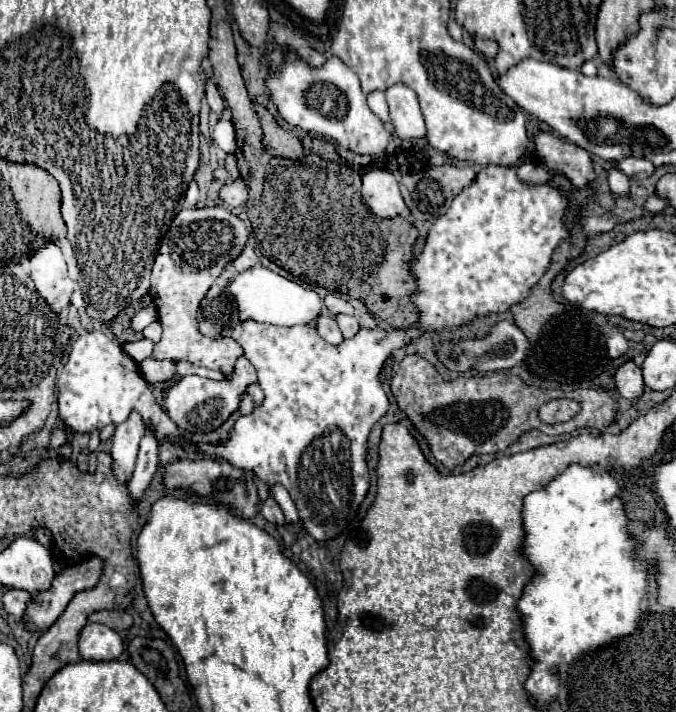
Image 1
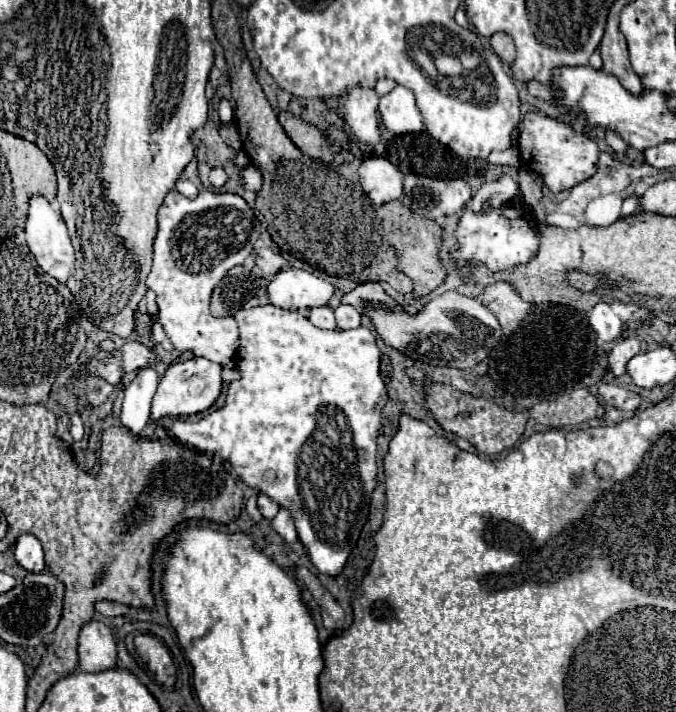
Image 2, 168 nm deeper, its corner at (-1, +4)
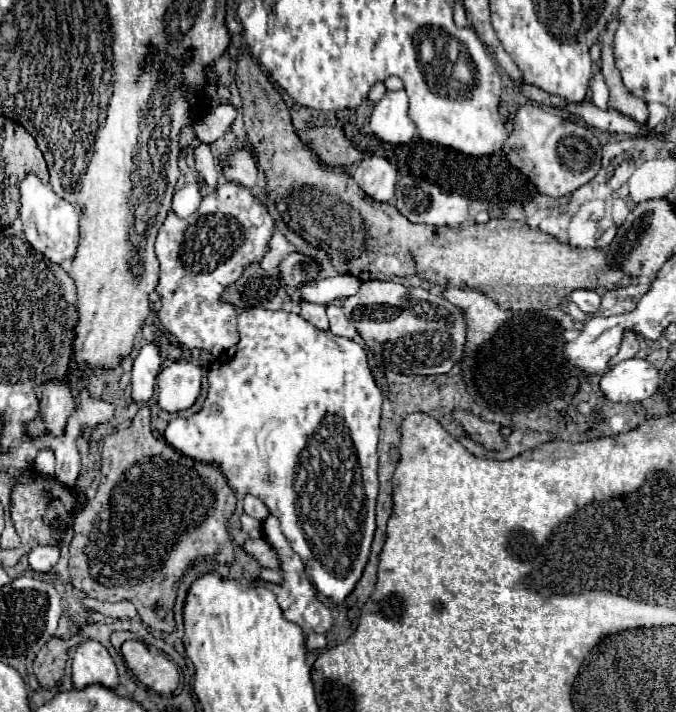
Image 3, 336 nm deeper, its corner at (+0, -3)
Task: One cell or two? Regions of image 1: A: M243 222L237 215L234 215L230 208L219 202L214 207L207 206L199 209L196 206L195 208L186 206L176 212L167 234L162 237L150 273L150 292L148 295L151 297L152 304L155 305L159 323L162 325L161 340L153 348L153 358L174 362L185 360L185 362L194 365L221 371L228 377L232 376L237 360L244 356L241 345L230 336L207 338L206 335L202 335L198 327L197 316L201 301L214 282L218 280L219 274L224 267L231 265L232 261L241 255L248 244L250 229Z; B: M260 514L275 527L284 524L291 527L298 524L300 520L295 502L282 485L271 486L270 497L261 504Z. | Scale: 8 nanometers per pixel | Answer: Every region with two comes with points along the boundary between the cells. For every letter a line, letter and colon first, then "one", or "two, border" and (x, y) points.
A: one
B: two, border (270, 495), (277, 503), (286, 523)

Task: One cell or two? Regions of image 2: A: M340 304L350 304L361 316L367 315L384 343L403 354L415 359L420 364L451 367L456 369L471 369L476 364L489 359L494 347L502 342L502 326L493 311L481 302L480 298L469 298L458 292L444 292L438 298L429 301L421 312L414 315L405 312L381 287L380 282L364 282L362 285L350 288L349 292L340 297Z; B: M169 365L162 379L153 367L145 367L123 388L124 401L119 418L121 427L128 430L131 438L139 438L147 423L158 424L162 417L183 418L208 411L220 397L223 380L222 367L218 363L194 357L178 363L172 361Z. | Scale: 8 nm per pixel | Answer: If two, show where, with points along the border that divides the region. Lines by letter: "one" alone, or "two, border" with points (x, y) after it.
A: one
B: two, border (159, 379), (149, 408), (149, 422)

